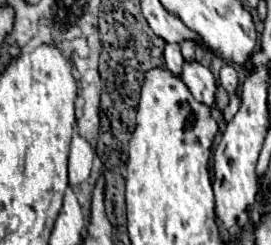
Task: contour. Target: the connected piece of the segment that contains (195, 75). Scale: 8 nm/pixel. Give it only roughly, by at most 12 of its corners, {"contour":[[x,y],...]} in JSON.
{"contour":[[184,61],[182,81],[192,95],[214,103],[216,79],[198,61]]}

